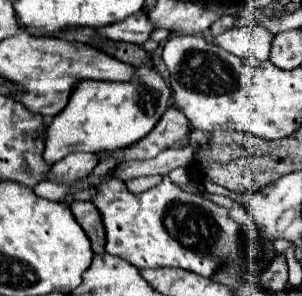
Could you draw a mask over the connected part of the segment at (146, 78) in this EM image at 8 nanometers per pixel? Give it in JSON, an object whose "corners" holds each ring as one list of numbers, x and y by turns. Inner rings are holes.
{"corners":[[138,67,136,79,128,83,80,81,66,109,58,113,46,127,44,161,56,163,74,151,112,151,138,143,156,127,170,103,170,91,156,67]]}

